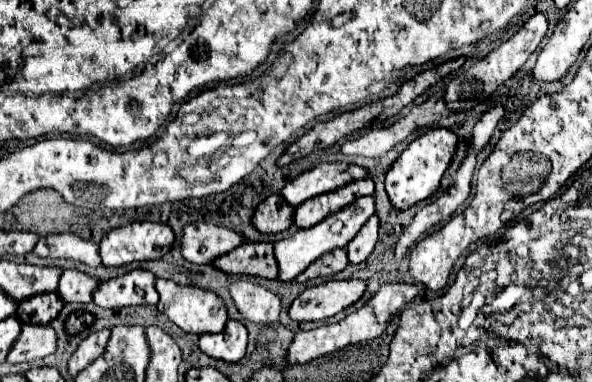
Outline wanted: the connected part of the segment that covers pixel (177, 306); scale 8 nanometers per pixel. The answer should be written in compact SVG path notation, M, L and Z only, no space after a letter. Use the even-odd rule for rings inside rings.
M157 280L155 288L159 292L157 308L161 314L165 314L173 324L177 324L187 334L215 334L223 332L227 322L227 308L219 296L213 292L207 292L203 288L191 288L191 286L179 286L171 280Z

